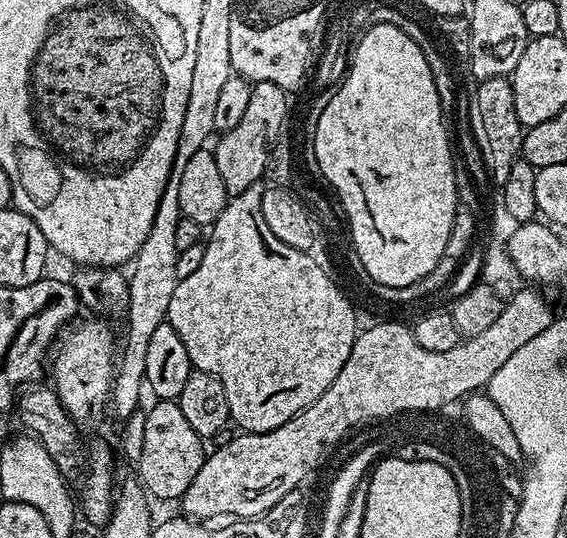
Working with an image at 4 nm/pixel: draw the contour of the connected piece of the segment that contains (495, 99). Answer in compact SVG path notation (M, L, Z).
M494 77L479 81L469 101L469 116L471 130L481 147L488 178L501 187L505 179L509 179L509 167L513 167L513 163L520 160L525 132L525 126L517 119L517 107L510 80L507 77Z

